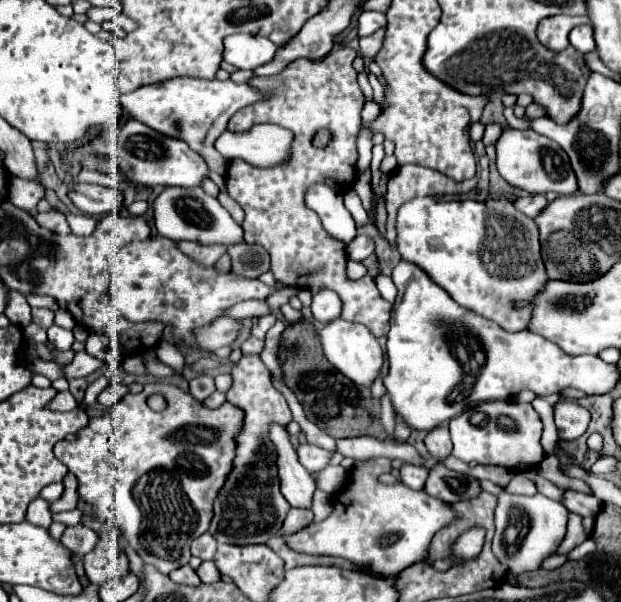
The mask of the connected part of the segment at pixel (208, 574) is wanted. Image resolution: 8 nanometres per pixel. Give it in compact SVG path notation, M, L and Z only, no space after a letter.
M202 562L198 566L196 574L200 576L202 582L218 582L220 580L220 572L214 568L214 562Z

